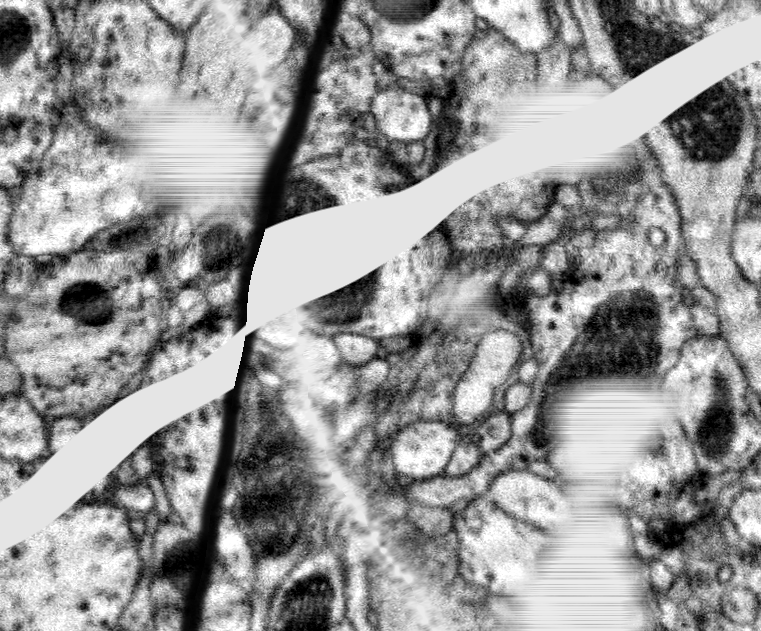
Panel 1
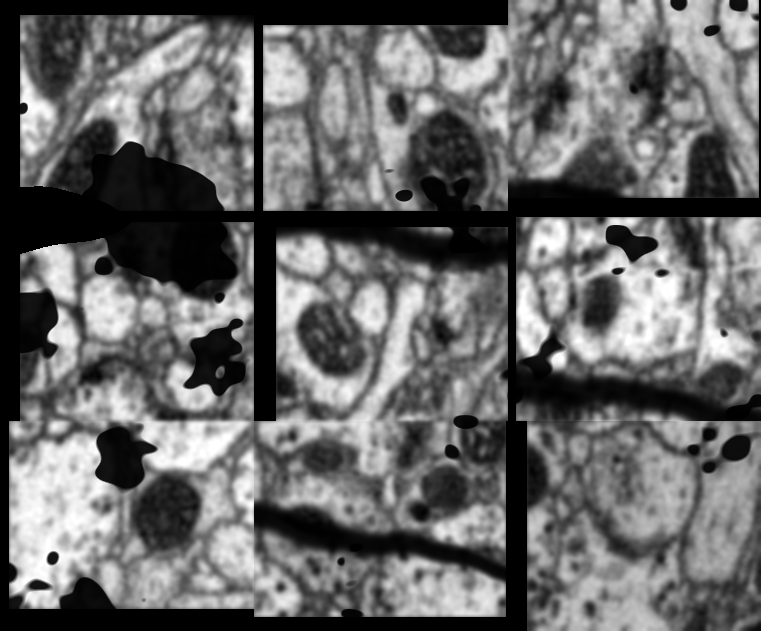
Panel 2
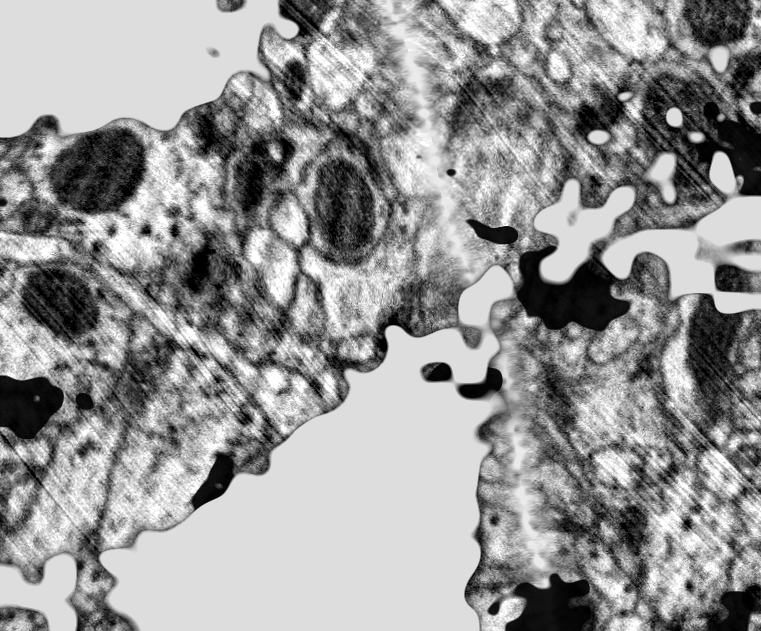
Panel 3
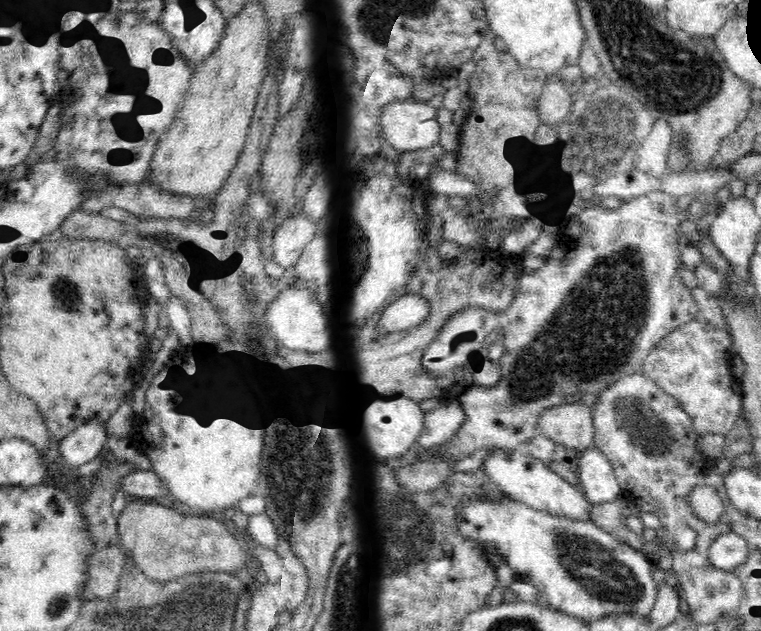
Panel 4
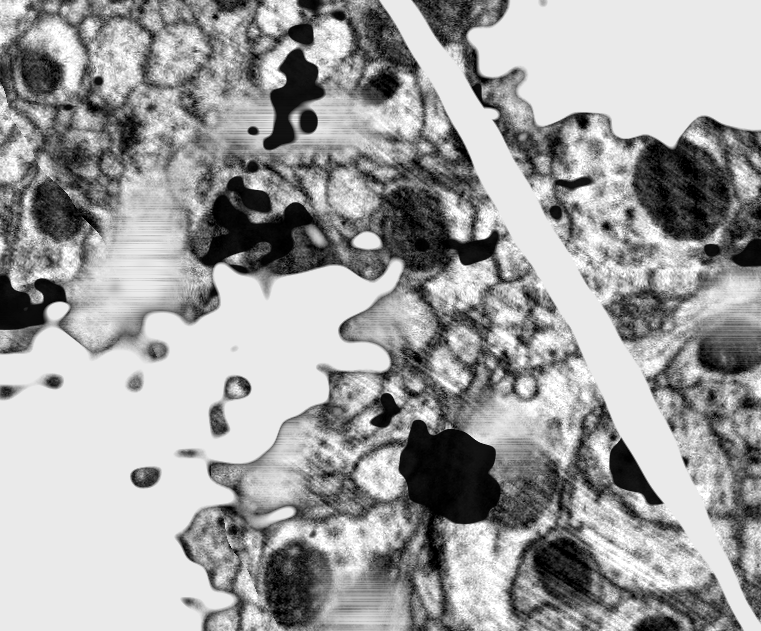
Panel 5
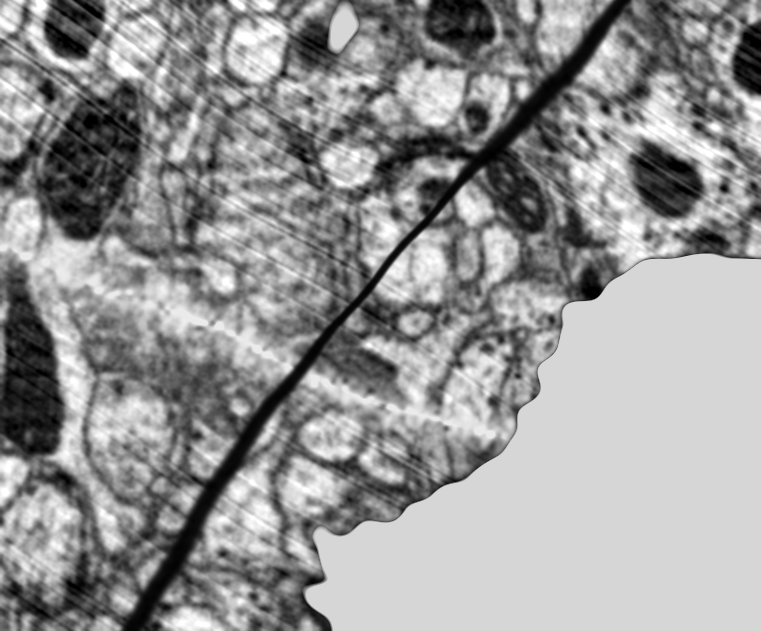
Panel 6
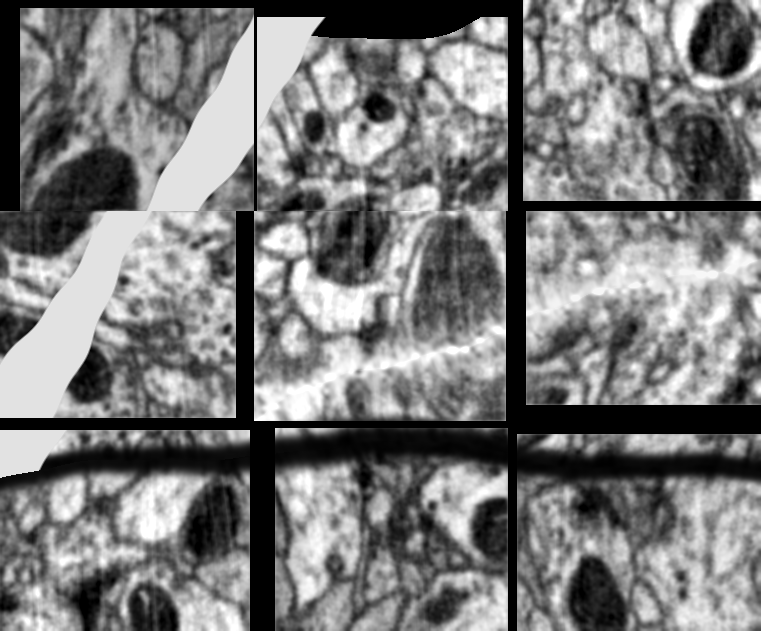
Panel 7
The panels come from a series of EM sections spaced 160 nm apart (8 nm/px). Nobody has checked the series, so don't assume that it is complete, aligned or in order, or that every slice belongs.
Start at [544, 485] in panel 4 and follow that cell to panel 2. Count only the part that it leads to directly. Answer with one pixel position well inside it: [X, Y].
[298, 244]

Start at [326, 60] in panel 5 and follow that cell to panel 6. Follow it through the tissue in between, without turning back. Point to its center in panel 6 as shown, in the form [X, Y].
[256, 50]

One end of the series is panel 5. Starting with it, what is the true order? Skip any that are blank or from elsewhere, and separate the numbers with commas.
5, 7, 3, 6, 2, 1, 4

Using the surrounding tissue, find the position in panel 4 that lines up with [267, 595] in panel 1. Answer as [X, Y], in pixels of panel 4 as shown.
[317, 564]

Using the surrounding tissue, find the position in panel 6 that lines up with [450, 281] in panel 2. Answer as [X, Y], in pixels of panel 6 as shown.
[62, 517]

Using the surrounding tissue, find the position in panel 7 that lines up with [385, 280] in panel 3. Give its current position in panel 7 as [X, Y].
[381, 289]

